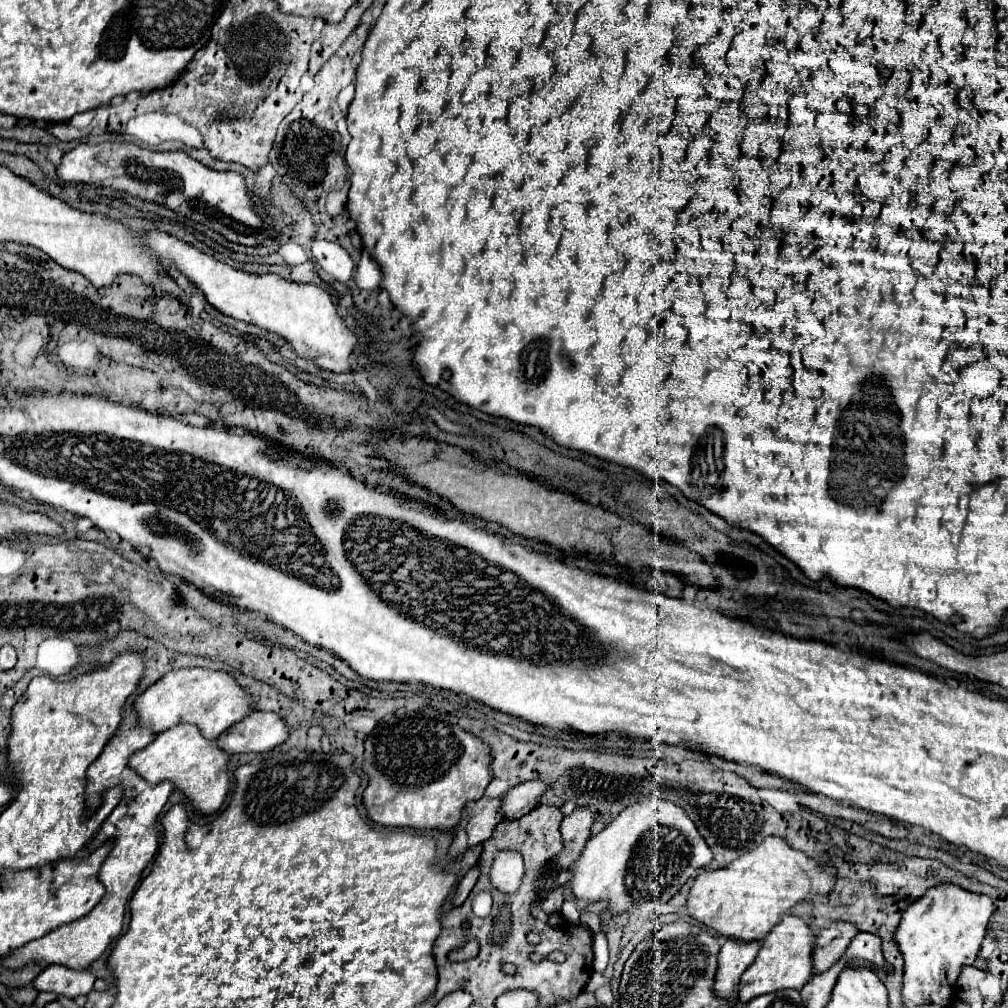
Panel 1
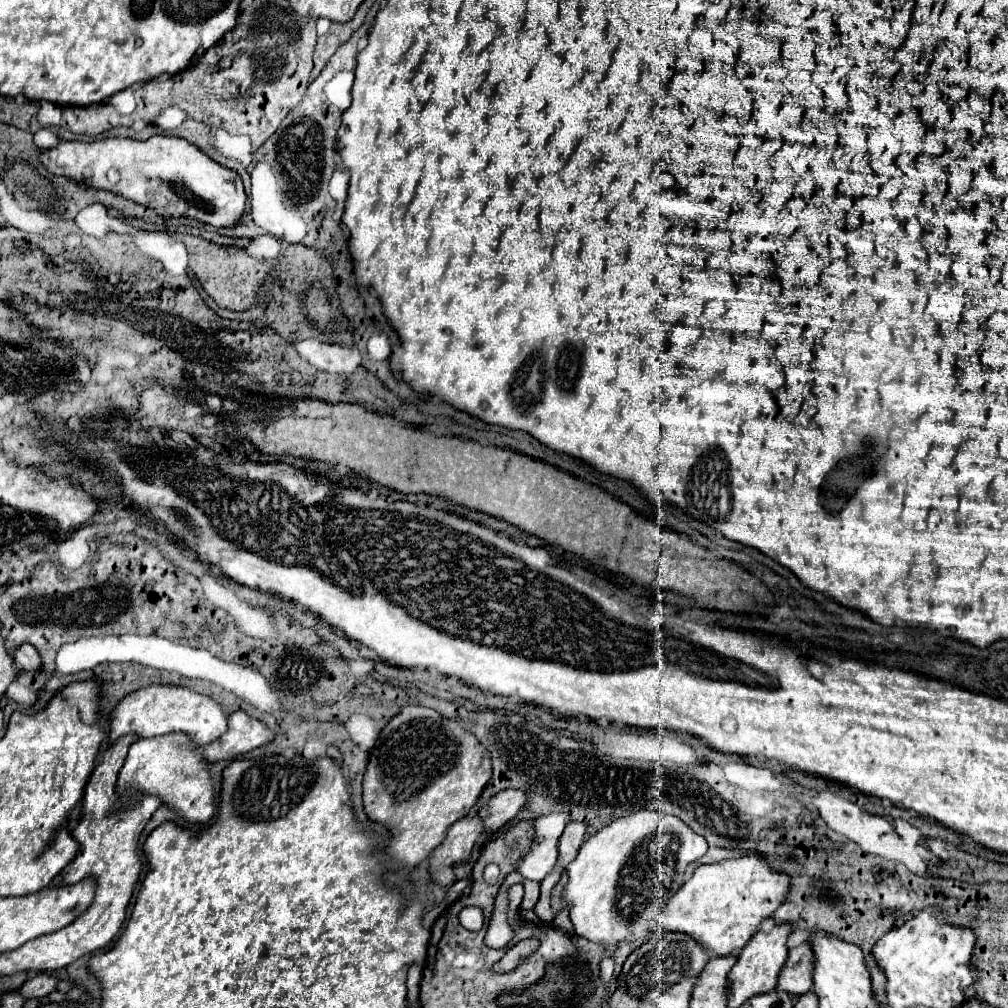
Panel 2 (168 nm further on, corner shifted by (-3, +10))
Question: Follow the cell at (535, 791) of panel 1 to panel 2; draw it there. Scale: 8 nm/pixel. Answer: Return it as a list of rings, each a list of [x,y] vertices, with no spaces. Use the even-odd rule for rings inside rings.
[[[508,788],[508,790],[494,794],[490,802],[478,812],[480,818],[484,820],[486,832],[488,834],[498,832],[502,826],[506,826],[510,820],[516,818],[516,814],[522,810],[524,804],[526,804],[524,790]]]

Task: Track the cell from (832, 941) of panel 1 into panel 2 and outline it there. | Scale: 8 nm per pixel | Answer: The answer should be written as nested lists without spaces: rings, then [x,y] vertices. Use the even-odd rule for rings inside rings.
[[[802,942],[800,946],[792,948],[788,962],[780,972],[778,988],[794,996],[808,992],[812,988],[812,964],[814,964],[814,952],[810,942]]]

